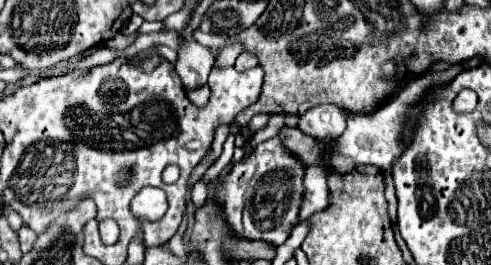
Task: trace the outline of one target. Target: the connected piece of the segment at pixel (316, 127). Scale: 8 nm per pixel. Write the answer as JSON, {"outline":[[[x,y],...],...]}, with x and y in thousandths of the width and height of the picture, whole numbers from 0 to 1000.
{"outline":[[[650,396],[609,442],[609,487],[650,532],[682,532],[699,502],[699,419],[682,396]]]}

